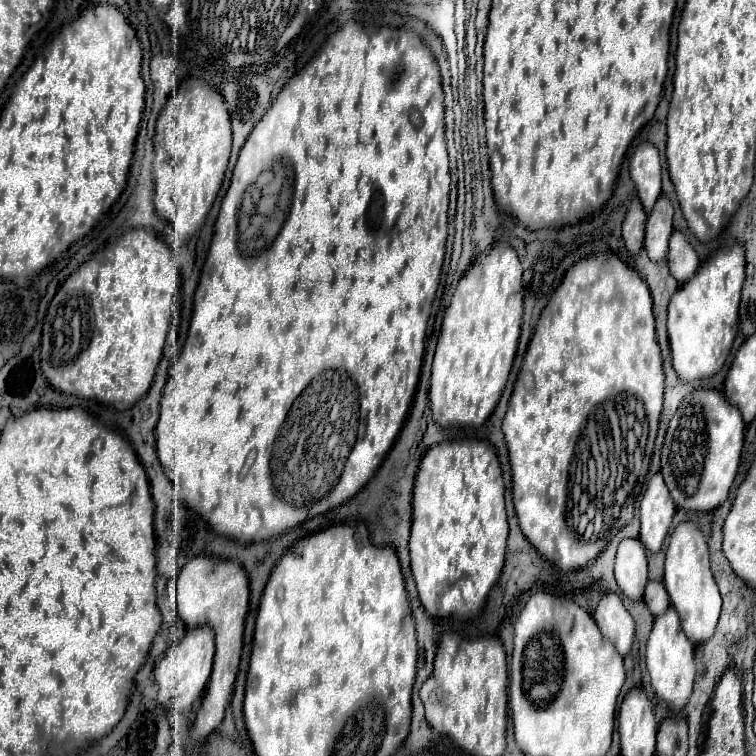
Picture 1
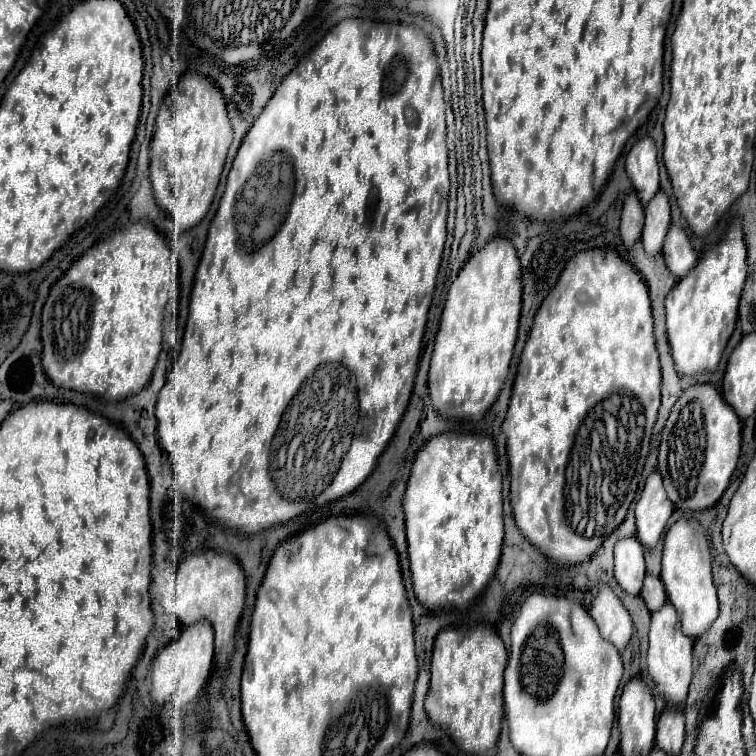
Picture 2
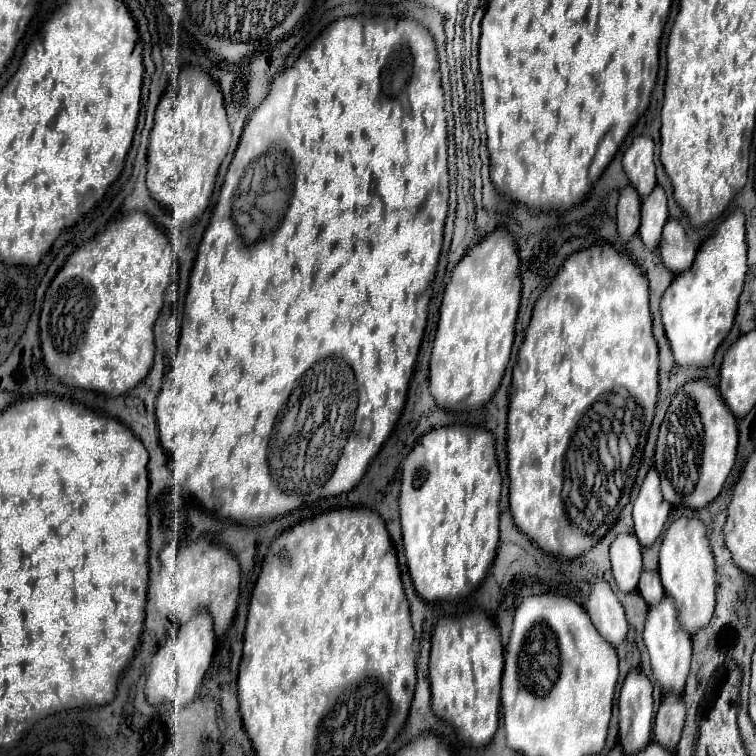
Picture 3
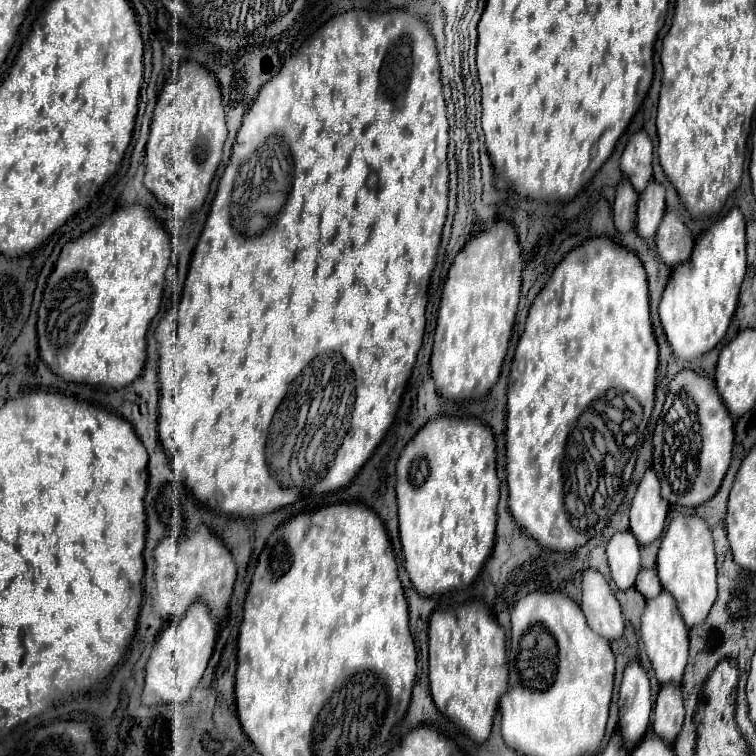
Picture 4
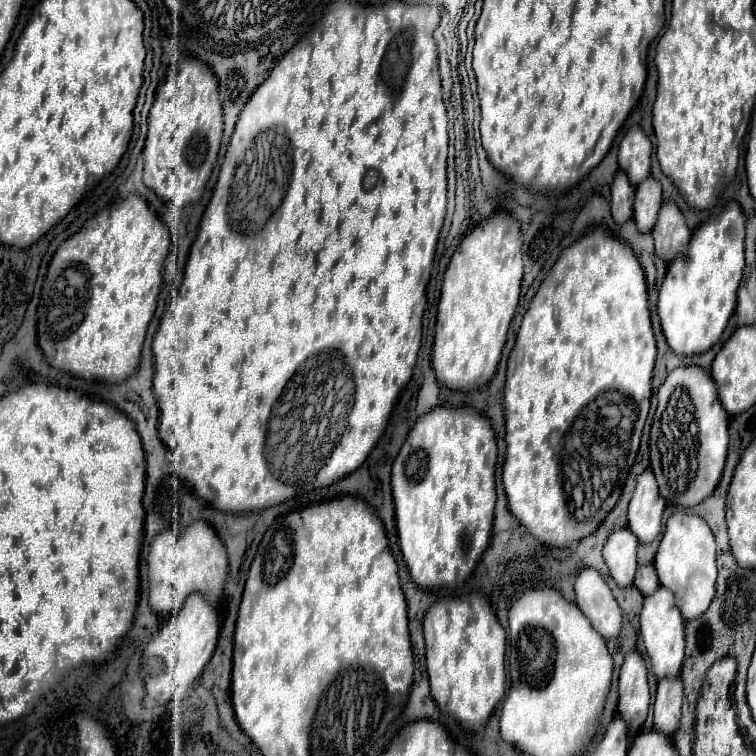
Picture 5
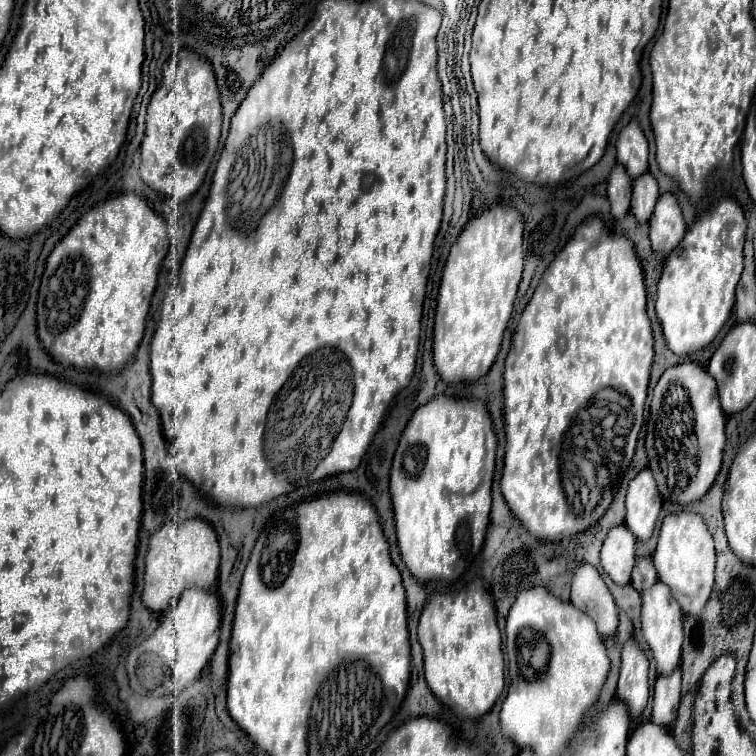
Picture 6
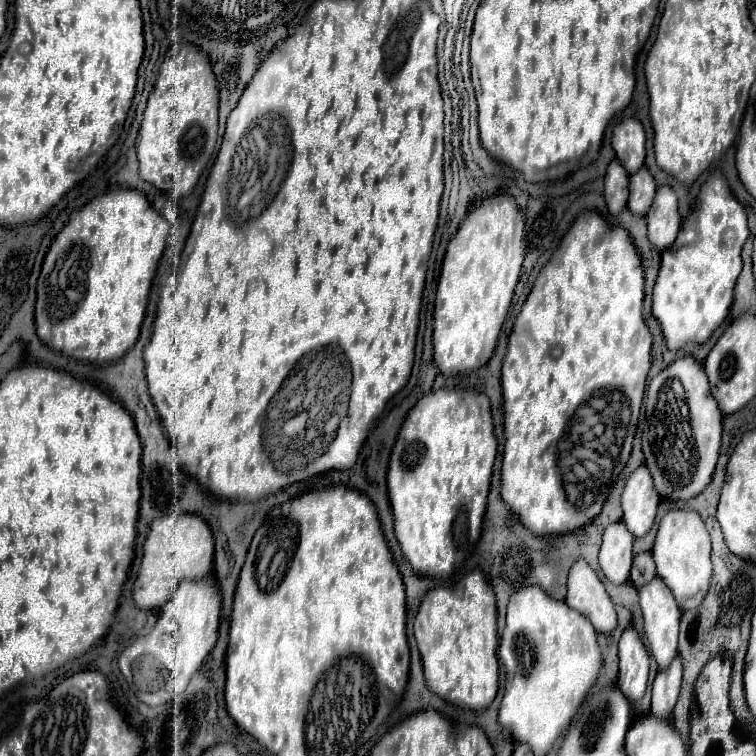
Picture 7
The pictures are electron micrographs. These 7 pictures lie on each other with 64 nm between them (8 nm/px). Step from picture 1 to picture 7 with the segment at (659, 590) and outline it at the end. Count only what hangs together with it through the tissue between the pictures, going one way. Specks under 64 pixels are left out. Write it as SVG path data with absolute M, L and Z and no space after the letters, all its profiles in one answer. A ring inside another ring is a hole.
M640 552L634 556L632 562L632 570L630 570L630 582L640 588L644 586L644 582L650 582L656 576L656 568L654 568L654 560L650 552Z

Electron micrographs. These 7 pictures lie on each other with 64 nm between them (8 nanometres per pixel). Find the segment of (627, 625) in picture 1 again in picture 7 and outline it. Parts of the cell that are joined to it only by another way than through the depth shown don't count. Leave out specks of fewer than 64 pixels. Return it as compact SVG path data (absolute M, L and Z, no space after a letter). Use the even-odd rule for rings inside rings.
M578 558L572 564L566 588L566 604L586 616L598 632L610 634L616 628L614 604L584 558Z

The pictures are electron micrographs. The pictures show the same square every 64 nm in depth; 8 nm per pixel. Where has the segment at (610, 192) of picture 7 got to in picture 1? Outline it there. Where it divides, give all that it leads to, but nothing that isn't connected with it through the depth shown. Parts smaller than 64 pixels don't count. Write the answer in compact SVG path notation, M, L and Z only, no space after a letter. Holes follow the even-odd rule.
M632 198L626 218L622 222L622 238L626 242L626 250L630 254L638 254L644 244L644 226L646 226L646 212L640 206L638 198Z

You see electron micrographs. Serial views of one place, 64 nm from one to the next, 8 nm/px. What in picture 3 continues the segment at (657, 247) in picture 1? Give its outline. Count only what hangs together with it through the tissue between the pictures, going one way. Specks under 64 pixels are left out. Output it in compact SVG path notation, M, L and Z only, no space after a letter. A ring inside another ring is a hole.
M654 186L648 198L642 200L642 218L638 234L646 248L656 248L660 242L662 226L668 220L668 208L666 208L666 194L662 186Z

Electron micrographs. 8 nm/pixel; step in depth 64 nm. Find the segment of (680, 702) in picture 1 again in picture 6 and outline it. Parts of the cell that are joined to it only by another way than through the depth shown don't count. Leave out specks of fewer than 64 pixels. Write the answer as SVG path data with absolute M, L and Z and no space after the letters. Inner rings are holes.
M656 582L652 588L642 592L642 634L654 656L658 674L670 674L680 664L680 646L682 646L682 610L674 600L672 592L664 582Z

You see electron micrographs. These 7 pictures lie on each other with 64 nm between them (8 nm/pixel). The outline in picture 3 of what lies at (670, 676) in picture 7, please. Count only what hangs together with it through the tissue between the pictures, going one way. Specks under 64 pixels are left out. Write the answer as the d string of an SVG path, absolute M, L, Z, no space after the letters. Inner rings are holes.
M672 692L664 694L654 720L654 740L660 742L670 752L676 750L676 742L680 740L684 728L684 716L686 708L682 698L678 698Z

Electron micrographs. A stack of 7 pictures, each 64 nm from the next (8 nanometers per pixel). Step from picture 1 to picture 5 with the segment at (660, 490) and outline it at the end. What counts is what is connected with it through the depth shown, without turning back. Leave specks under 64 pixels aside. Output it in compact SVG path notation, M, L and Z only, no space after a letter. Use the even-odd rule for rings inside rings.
M644 470L636 478L636 488L628 504L628 528L642 544L650 544L658 536L664 506L666 502L658 494L652 470Z

